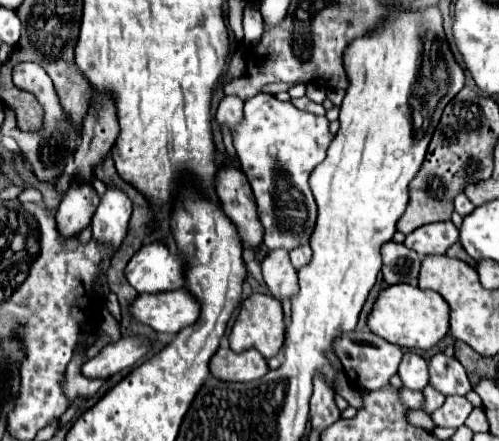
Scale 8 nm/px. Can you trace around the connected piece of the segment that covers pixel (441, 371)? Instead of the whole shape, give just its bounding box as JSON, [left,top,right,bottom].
[429,353,471,395]

